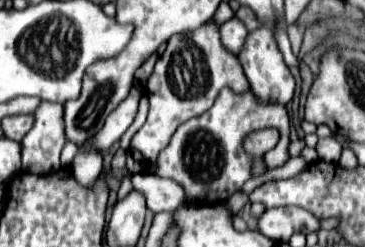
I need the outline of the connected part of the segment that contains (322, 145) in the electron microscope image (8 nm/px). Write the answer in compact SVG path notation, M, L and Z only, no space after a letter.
M323 138L319 140L317 144L317 152L319 152L319 158L324 161L337 163L341 156L341 144L333 138Z

